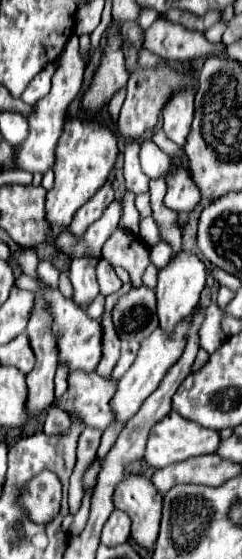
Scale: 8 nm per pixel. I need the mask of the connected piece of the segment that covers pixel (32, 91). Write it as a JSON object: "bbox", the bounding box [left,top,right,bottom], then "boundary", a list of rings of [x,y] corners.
{"bbox":[21,65,57,105],"boundary":[[[47,65],[47,69],[43,69],[43,73],[37,73],[35,79],[27,85],[27,89],[21,95],[21,101],[35,105],[35,101],[39,101],[39,97],[45,97],[51,89],[51,77],[55,75],[57,67],[55,65]]]}

